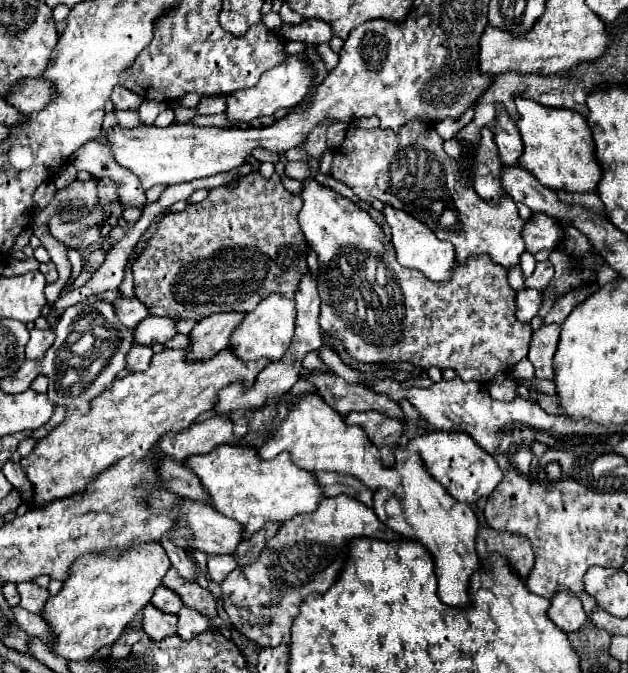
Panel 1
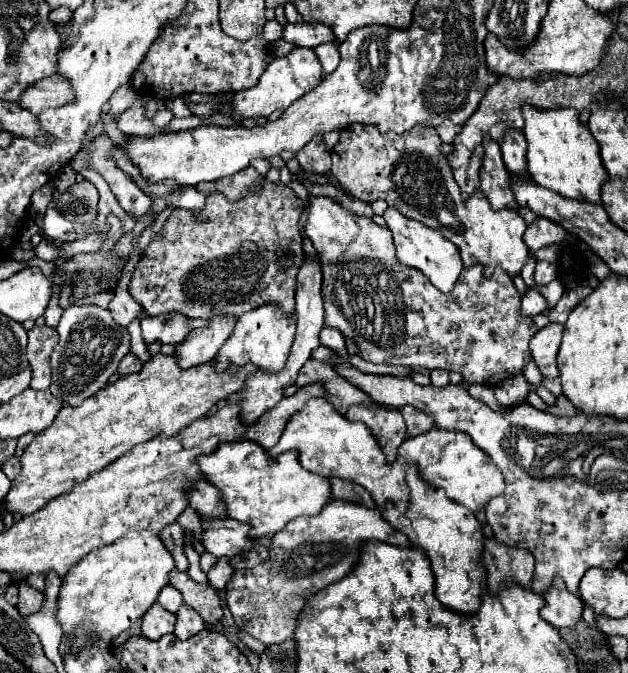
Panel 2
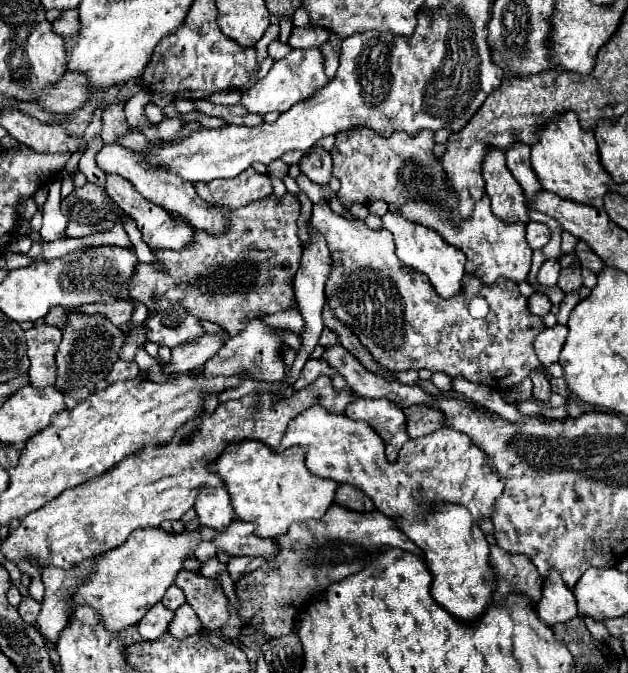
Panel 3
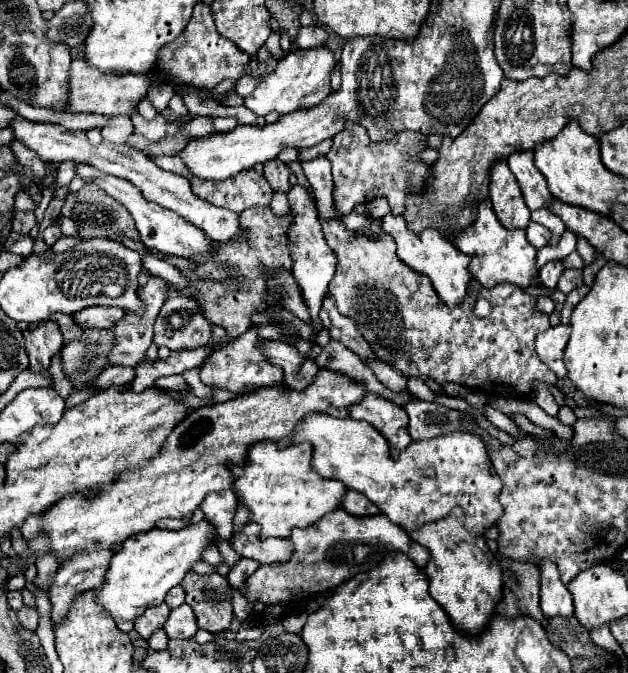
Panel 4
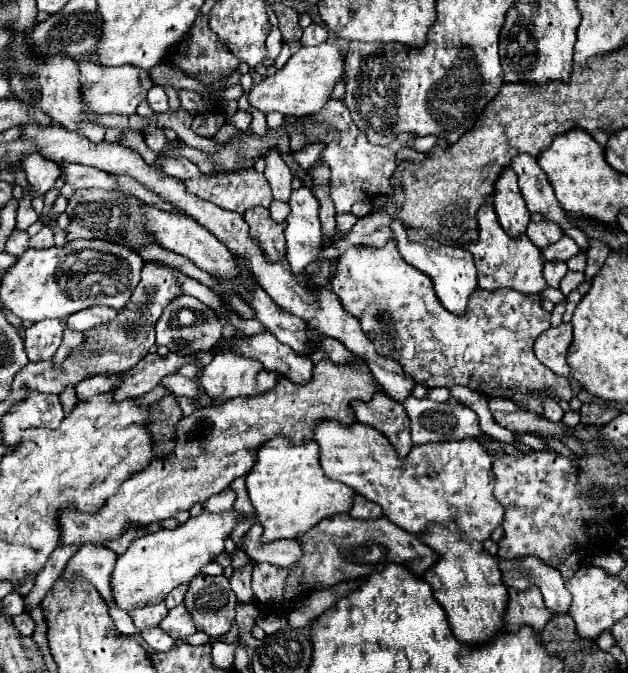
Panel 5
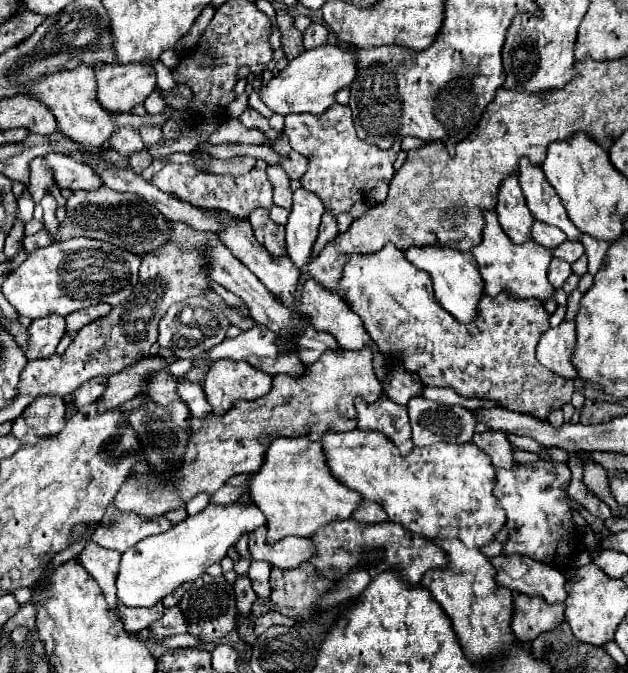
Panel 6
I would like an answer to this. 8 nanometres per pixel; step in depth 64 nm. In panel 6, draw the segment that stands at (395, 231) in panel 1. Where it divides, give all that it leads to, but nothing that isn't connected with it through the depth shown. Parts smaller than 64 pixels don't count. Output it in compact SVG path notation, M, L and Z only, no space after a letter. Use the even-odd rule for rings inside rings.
M426 246L426 248L408 248L404 252L404 256L408 256L408 260L412 264L416 264L418 268L422 268L430 274L436 300L456 320L468 324L478 318L478 302L484 294L484 280L478 272L478 264L476 264L472 252L460 252L460 250L452 250L446 246L442 246L442 248L440 246Z

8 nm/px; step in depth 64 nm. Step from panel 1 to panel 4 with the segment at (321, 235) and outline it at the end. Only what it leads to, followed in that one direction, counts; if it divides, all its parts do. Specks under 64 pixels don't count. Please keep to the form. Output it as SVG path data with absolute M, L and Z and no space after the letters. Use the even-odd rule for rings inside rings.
M334 218L322 222L328 246L334 250L338 266L336 274L328 286L328 294L336 300L338 310L352 318L362 332L362 336L372 346L374 354L398 368L408 378L434 380L444 386L448 382L472 386L490 396L514 396L520 400L532 398L530 382L548 382L562 388L562 380L540 362L534 352L534 340L540 332L550 328L550 316L536 308L536 298L526 294L522 288L512 288L512 284L498 284L496 288L480 288L476 280L470 284L468 298L458 308L448 308L432 288L428 276L408 268L396 254L396 242L390 234L382 234L378 240L366 238L344 228L344 224Z

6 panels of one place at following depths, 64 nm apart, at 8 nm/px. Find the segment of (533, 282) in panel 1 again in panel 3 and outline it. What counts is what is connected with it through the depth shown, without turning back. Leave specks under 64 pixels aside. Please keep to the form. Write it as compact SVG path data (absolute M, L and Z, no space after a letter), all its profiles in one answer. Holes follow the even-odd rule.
M550 258L542 264L540 272L538 272L538 282L544 284L544 286L556 286L556 280L558 280L558 274L560 274L560 262Z

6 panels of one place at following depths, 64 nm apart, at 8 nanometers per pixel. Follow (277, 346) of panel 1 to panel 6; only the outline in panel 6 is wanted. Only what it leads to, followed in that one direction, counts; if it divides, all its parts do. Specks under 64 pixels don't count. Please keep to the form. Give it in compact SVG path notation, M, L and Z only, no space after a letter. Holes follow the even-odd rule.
M218 360L210 364L204 392L216 416L224 416L236 400L256 400L272 388L272 376L244 362Z

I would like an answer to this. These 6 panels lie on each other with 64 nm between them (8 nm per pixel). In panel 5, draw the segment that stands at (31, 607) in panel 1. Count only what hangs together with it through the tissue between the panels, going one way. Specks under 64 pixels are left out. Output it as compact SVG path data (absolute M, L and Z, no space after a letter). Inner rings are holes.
M20 614L20 616L12 618L12 622L14 622L16 630L18 630L22 636L32 636L32 632L34 632L34 622L32 622L32 618L30 618L28 614Z

